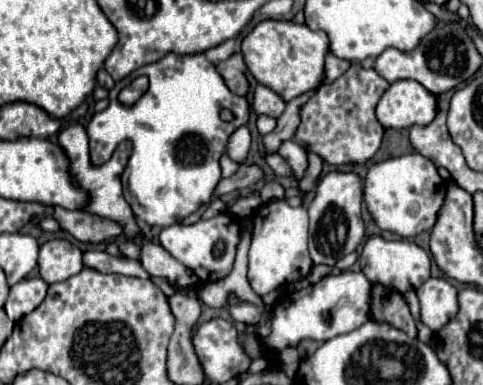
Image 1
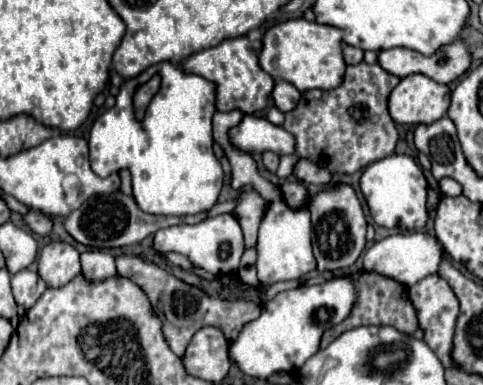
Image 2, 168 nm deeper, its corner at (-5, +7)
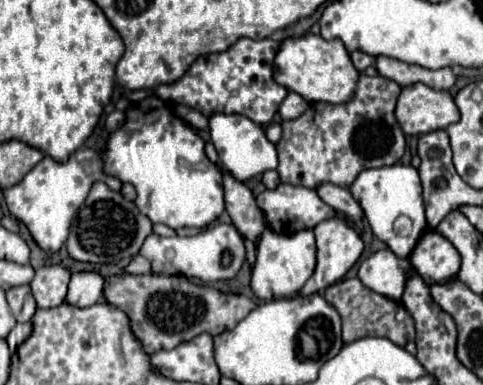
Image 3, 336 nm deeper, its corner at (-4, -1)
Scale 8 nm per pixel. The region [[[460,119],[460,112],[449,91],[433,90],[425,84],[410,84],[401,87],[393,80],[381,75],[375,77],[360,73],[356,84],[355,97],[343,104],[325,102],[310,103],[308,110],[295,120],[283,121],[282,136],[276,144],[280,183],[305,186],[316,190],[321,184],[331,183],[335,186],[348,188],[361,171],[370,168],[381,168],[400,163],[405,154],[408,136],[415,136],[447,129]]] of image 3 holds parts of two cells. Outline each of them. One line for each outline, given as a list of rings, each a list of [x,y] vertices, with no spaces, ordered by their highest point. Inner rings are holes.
[[[360,73],[355,97],[343,104],[310,103],[308,110],[295,120],[283,121],[282,136],[276,144],[280,183],[305,186],[316,190],[321,184],[331,183],[348,188],[361,171],[400,163],[405,154],[407,135],[395,117],[396,105],[402,87],[381,75],[375,77]]]
[[[418,83],[402,87],[395,117],[405,135],[418,138],[457,123],[460,112],[449,91],[433,90]]]

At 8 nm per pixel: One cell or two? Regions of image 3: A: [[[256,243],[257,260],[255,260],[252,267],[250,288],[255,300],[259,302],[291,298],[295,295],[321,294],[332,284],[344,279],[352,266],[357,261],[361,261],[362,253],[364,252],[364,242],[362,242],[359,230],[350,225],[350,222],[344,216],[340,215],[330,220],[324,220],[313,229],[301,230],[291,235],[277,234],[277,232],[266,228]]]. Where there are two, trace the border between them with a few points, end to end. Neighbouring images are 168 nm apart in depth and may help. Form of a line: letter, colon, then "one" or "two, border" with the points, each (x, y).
A: two, border (313, 229), (315, 266), (311, 275), (297, 292), (298, 294)

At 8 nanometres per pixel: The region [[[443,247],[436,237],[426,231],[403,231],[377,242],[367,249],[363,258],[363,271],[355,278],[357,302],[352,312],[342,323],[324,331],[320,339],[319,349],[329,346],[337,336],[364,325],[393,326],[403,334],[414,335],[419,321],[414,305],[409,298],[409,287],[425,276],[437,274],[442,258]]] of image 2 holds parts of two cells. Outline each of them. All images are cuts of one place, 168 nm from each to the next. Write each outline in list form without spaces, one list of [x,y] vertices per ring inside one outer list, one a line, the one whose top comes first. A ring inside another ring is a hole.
[[[403,231],[374,242],[364,254],[363,271],[383,274],[406,287],[412,287],[425,276],[438,273],[440,263],[443,261],[442,253],[443,247],[437,238],[426,231]]]
[[[367,271],[358,273],[358,277],[355,278],[354,286],[357,289],[356,305],[353,305],[352,312],[346,320],[343,320],[342,323],[324,331],[319,343],[320,350],[329,346],[337,336],[340,336],[340,334],[359,326],[393,326],[394,328],[397,328],[397,330],[400,330],[400,332],[403,332],[403,334],[408,335],[414,335],[414,332],[418,330],[419,321],[414,305],[412,305],[409,298],[409,287],[406,287],[397,280],[388,278],[383,274]]]

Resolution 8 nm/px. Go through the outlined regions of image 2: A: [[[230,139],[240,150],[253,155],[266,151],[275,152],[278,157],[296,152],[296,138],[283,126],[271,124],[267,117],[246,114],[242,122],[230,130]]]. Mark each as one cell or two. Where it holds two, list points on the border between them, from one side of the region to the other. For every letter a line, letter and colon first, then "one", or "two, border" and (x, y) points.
A: one

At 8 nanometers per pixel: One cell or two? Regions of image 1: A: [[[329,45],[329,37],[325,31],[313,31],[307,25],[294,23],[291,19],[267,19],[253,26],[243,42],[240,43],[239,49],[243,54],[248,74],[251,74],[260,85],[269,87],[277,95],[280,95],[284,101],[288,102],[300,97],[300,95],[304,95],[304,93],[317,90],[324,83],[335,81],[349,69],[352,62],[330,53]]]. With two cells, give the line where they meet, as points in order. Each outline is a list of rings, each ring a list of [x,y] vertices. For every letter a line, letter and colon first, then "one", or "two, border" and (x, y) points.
A: two, border (329, 51), (324, 58), (324, 82)

